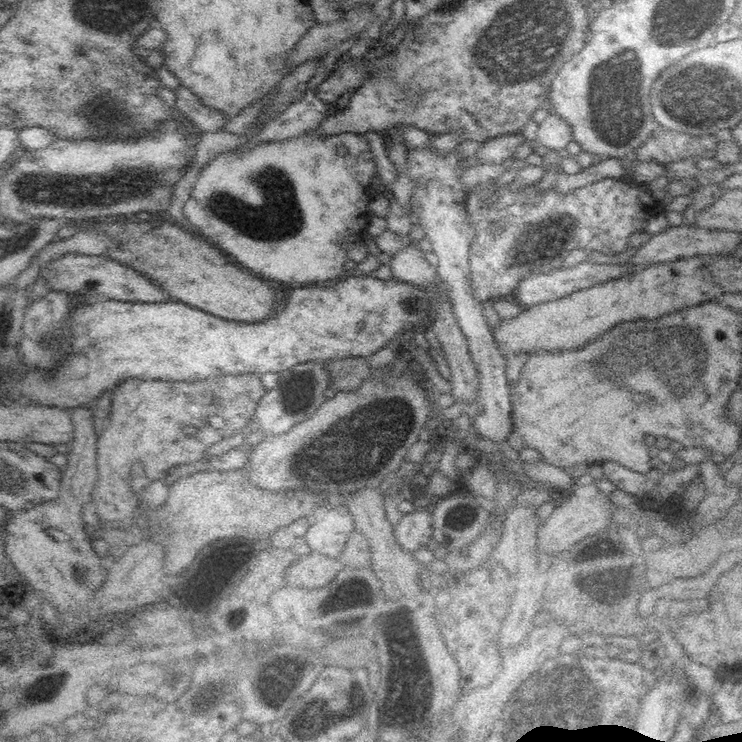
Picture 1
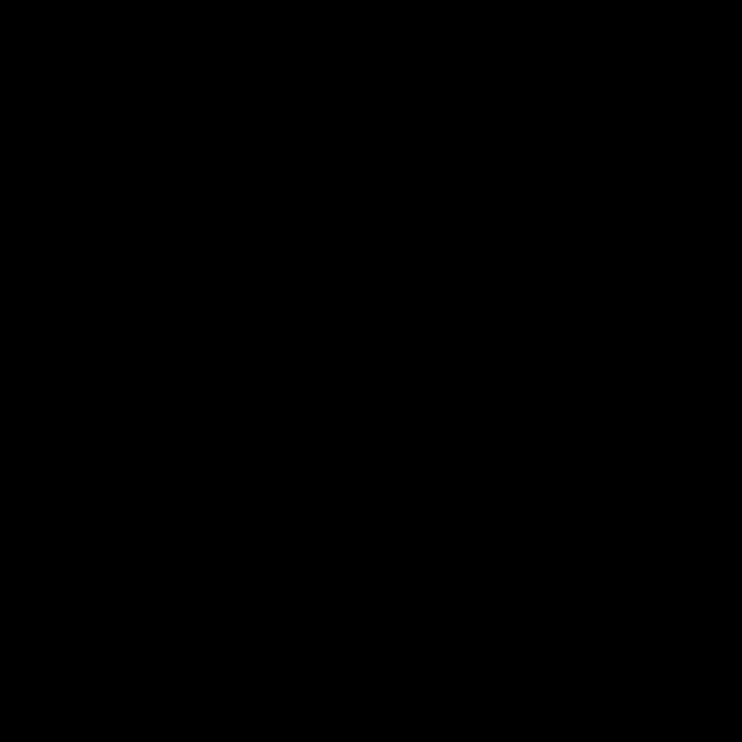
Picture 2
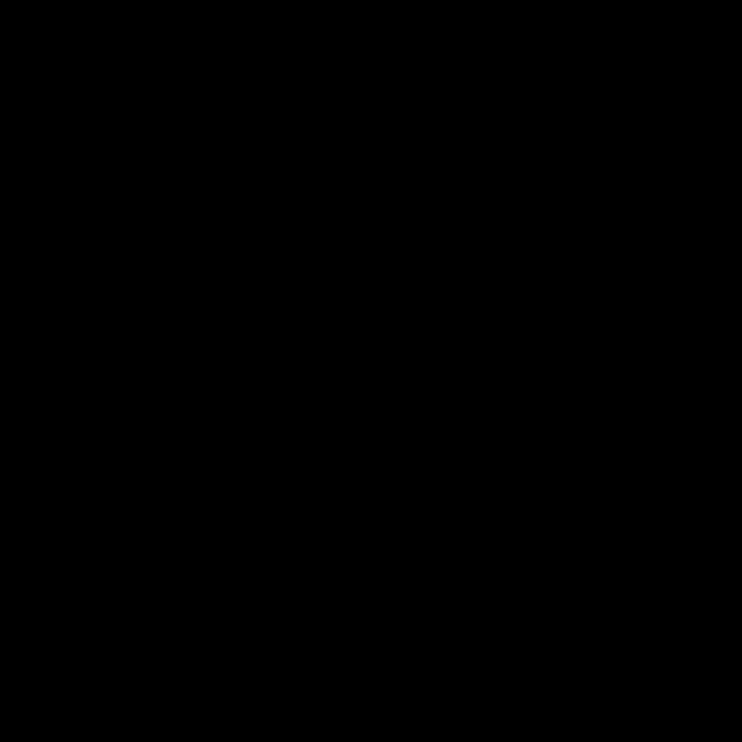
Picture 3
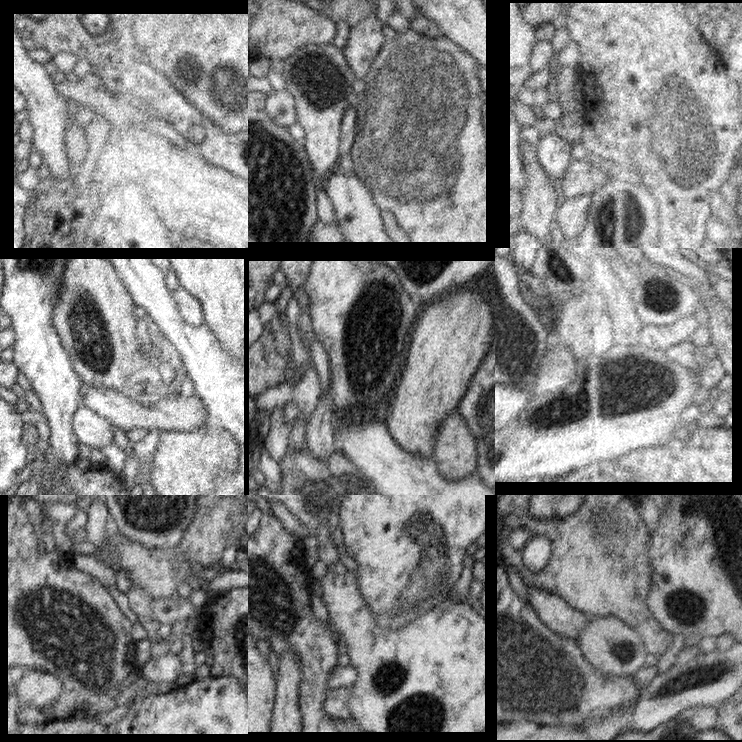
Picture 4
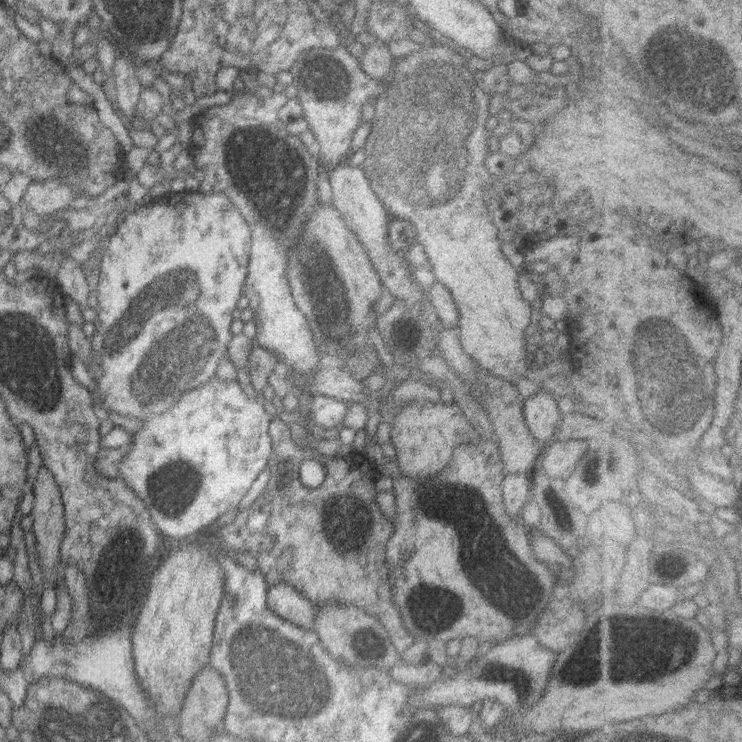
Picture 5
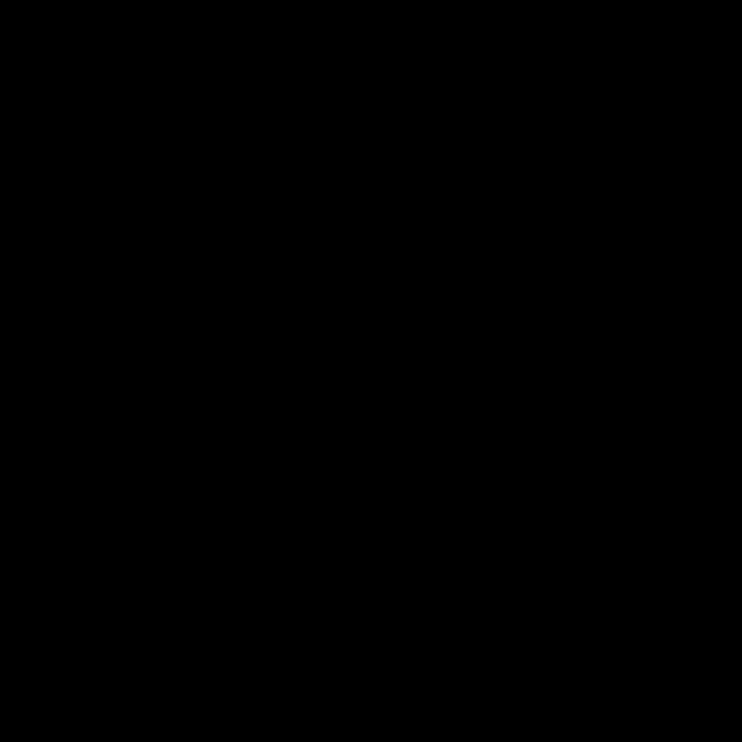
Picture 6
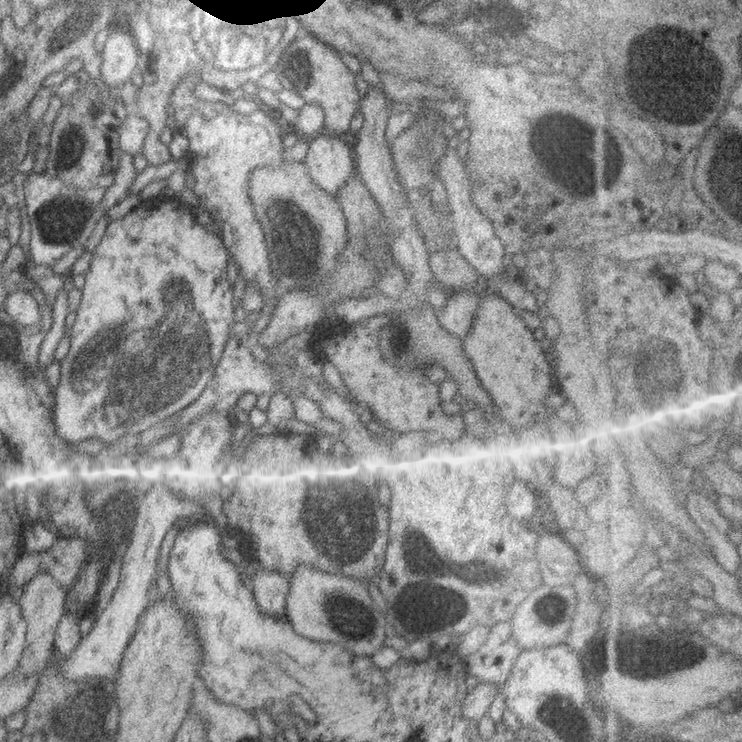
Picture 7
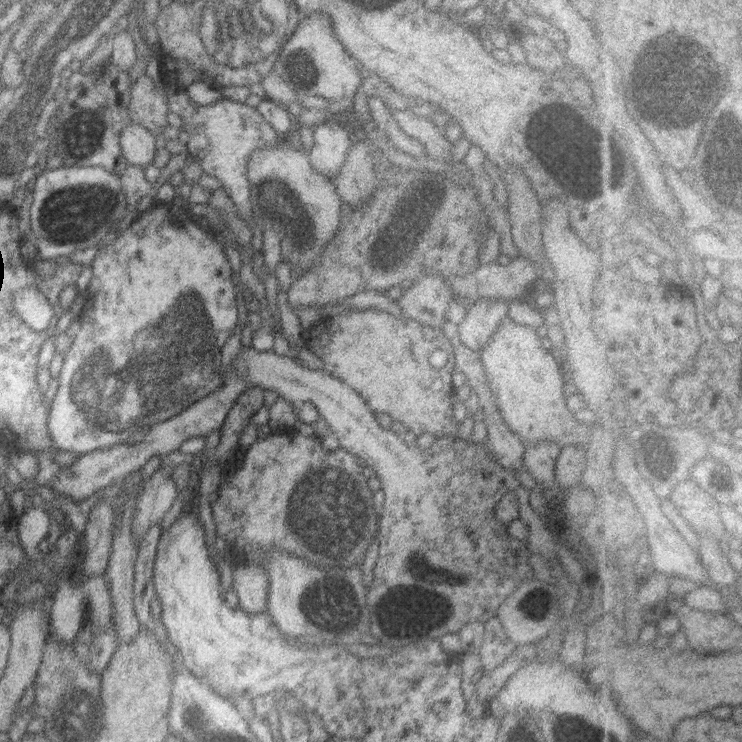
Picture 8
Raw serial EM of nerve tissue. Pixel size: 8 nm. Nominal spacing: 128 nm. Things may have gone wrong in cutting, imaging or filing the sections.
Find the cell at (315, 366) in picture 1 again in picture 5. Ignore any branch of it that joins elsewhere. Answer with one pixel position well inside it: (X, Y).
(328, 412)

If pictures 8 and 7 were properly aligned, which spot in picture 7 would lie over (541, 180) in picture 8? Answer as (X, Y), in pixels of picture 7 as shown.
(535, 181)

